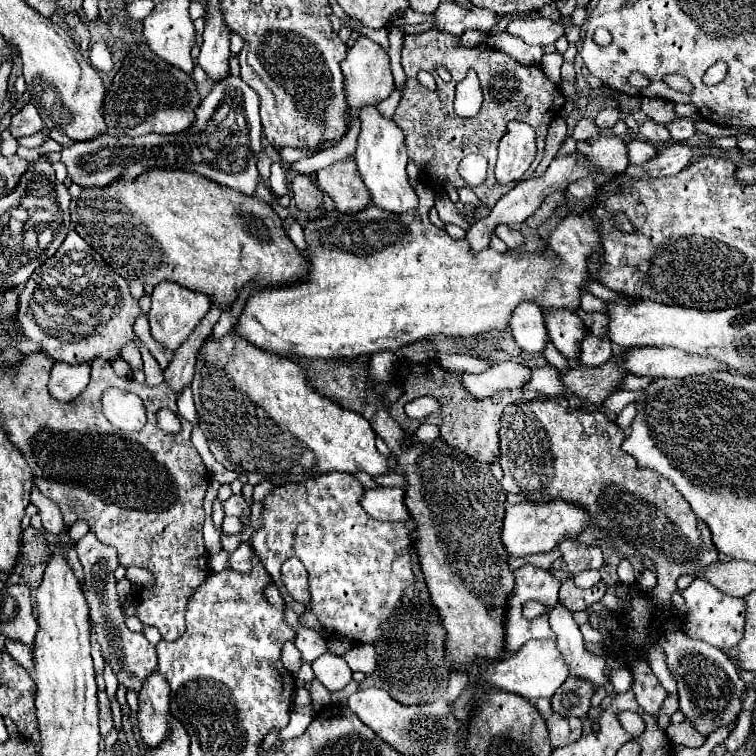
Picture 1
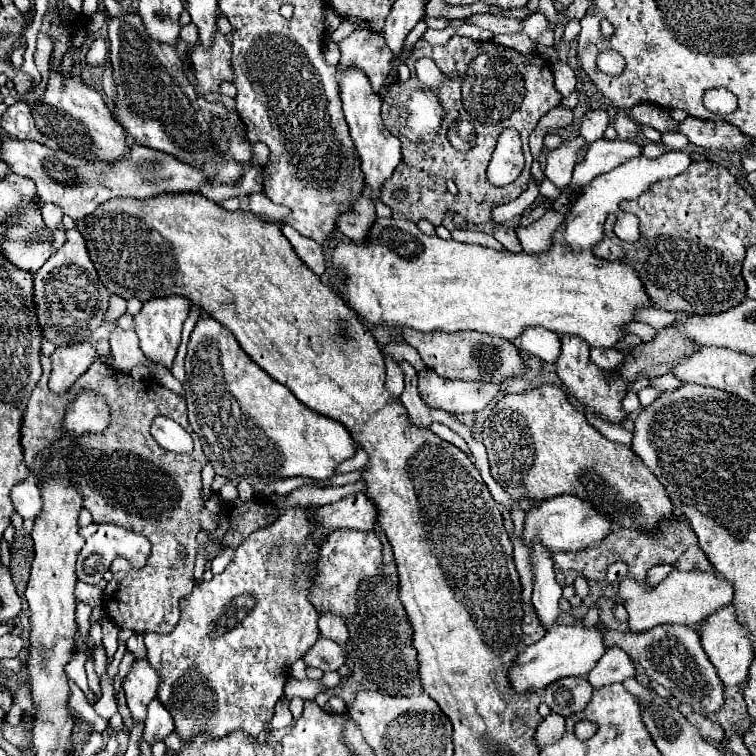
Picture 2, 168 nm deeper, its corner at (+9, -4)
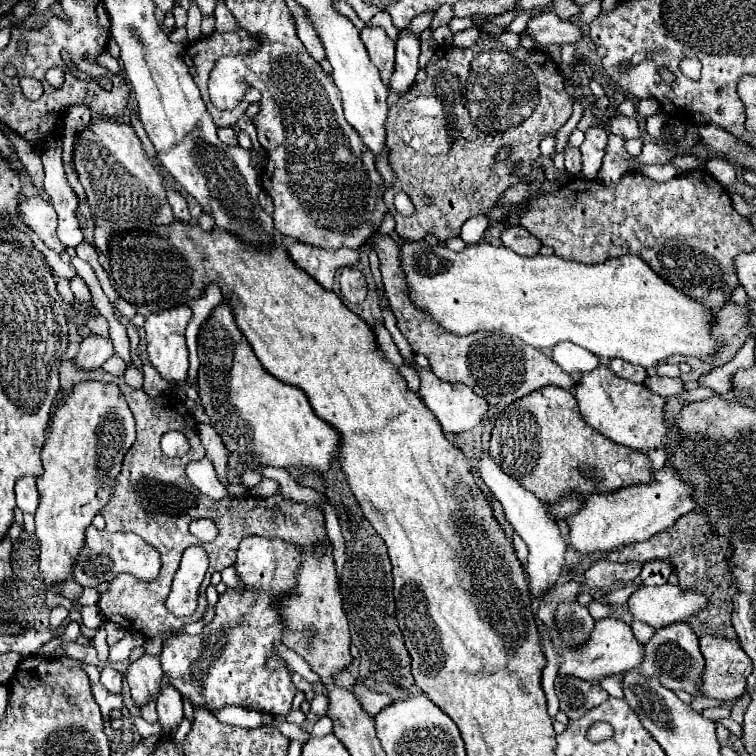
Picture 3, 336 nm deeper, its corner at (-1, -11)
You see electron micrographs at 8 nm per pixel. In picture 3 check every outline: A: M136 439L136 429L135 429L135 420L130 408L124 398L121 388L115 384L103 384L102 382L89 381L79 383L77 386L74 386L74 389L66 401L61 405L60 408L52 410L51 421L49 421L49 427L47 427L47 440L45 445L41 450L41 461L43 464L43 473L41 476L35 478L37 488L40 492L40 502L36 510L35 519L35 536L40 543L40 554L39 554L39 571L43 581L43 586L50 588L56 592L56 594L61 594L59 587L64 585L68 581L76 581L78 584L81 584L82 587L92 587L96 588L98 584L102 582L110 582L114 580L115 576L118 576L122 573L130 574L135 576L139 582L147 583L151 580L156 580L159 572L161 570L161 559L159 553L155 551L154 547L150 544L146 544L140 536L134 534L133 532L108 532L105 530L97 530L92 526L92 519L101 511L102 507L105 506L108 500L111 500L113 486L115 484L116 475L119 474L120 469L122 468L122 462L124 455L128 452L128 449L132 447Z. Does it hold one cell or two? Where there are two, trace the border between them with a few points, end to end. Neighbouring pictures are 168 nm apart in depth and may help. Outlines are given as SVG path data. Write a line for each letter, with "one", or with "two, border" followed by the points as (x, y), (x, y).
A: two, border (91, 525), (85, 530), (84, 545), (72, 564), (73, 580)

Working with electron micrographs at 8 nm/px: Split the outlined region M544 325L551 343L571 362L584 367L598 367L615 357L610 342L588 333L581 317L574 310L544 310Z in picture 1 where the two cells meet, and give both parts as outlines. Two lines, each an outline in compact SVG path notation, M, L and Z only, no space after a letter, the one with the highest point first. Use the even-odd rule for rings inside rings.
M552 308L544 310L544 325L549 340L557 351L569 361L575 361L579 354L580 342L588 333L581 317L574 310Z
M587 333L583 342L580 342L579 354L576 355L574 363L584 367L598 367L613 357L614 350L608 340Z

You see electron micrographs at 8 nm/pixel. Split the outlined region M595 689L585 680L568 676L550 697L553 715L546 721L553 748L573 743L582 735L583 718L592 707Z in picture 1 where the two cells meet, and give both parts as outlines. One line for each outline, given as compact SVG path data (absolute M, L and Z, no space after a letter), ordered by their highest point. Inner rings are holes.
M568 676L559 690L550 697L551 708L561 717L585 718L592 707L591 699L595 689L585 680Z
M558 713L550 715L546 721L549 738L553 748L573 743L582 735L583 719L577 717L561 717Z

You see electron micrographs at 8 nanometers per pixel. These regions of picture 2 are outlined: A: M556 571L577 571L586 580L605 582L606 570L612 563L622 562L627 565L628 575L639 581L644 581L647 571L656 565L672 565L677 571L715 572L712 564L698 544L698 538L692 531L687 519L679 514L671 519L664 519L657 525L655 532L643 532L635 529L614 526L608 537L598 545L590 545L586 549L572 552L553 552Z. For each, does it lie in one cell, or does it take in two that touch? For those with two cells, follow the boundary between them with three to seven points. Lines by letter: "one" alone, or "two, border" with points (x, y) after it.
A: one

